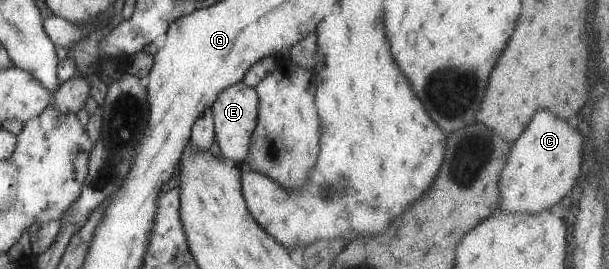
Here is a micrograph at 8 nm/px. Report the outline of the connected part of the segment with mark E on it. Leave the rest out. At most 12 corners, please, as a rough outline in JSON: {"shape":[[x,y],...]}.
{"shape":[[241,80],[211,104],[214,139],[232,164],[247,155],[255,88]]}

